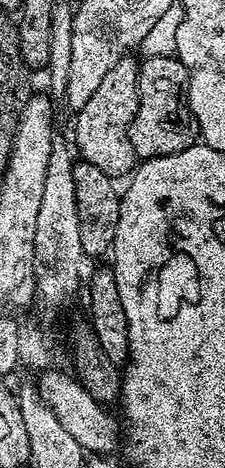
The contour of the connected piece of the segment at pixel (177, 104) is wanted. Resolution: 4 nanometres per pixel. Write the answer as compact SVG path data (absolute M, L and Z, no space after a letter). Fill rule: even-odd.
M156 54L139 63L138 112L130 124L130 144L134 144L137 159L147 160L177 154L187 146L197 145L196 117L188 107L188 69L179 58Z

